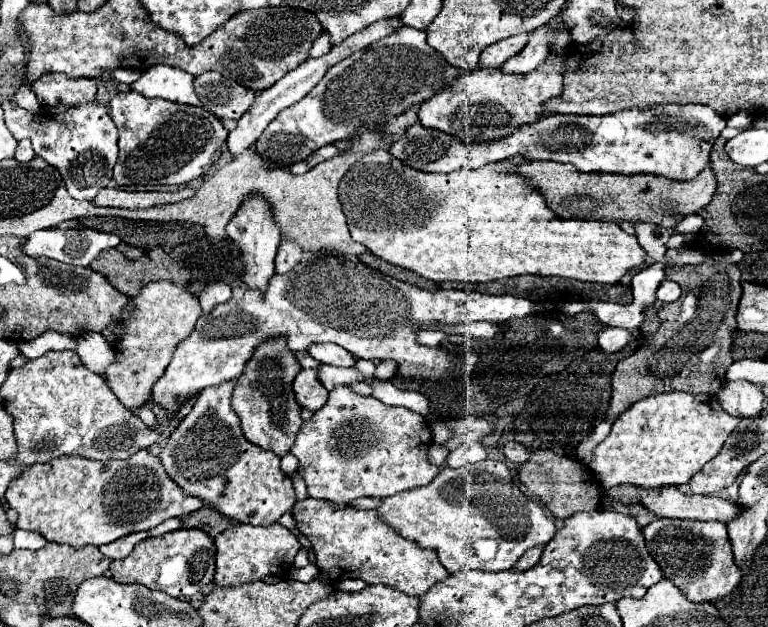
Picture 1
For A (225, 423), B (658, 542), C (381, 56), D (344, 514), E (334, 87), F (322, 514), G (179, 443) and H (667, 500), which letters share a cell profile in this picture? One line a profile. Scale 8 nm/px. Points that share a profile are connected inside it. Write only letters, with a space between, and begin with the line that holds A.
A G
B
C E
D F
H

